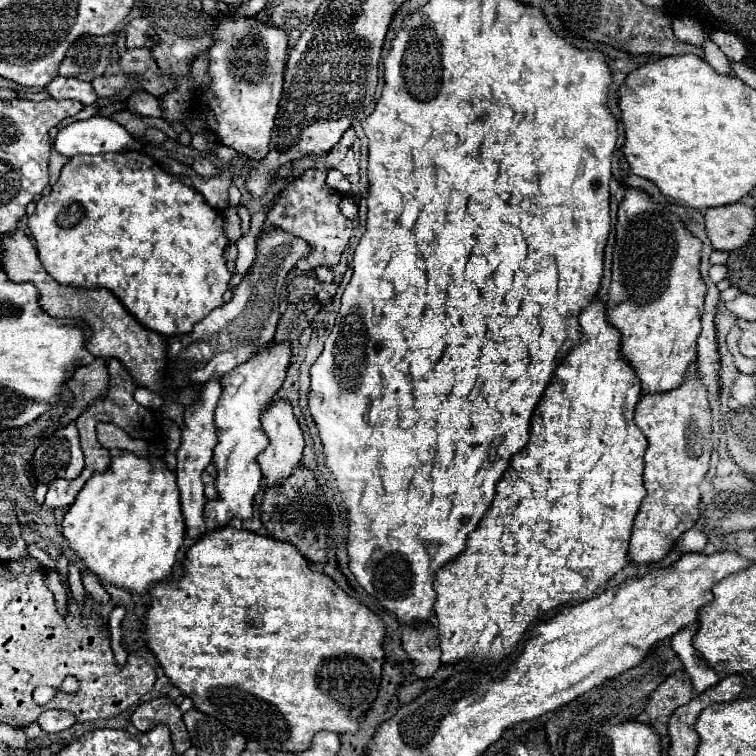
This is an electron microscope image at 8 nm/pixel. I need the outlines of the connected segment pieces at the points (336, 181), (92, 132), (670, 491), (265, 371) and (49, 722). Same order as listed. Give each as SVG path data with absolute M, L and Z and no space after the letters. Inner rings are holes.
M329 170L329 174L327 174L327 184L329 184L331 188L347 194L347 196L351 194L351 182L349 182L339 170Z
M93 116L61 128L55 138L55 150L73 158L77 154L141 150L141 144L137 144L137 140L133 140L131 134L115 120Z
M695 368L689 370L679 388L643 396L635 408L635 424L649 442L643 474L647 496L643 498L631 528L629 558L639 568L661 562L677 546L681 534L699 520L699 484L709 470L713 438L707 390Z
M269 342L269 346L259 348L245 364L233 368L221 378L221 400L215 408L215 426L217 426L217 446L213 454L213 464L217 468L217 492L219 500L209 500L205 504L205 514L211 516L219 526L225 526L229 520L249 520L253 512L253 498L261 490L261 470L255 462L257 454L269 444L263 428L261 414L275 400L287 368L291 362L291 344L289 342Z
M49 710L37 718L37 724L43 732L57 733L71 728L75 724L75 716L65 710Z

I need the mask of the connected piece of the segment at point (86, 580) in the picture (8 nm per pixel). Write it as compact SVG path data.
M84 569L82 573L82 583L84 588L92 595L97 601L107 602L110 595L106 592L104 587L100 584L97 577L94 576L88 569Z

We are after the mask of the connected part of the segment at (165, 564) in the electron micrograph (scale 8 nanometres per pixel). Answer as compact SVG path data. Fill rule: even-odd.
M159 440L150 445L151 459L121 452L111 460L105 472L97 472L97 476L87 480L71 510L65 514L63 536L69 540L69 546L83 560L83 564L99 576L101 584L111 582L119 588L145 594L153 584L163 582L173 574L181 540L185 540L185 520L181 520L181 502L175 474L163 462L164 449L165 445Z

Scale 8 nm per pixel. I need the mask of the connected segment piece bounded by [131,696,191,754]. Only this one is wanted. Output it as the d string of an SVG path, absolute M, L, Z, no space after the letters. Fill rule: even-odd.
M157 696L149 702L141 702L137 706L137 710L133 712L131 722L139 732L147 732L157 724L169 726L173 746L179 754L183 754L191 746L185 724L183 724L183 714L181 714L179 706L173 704L167 696Z

